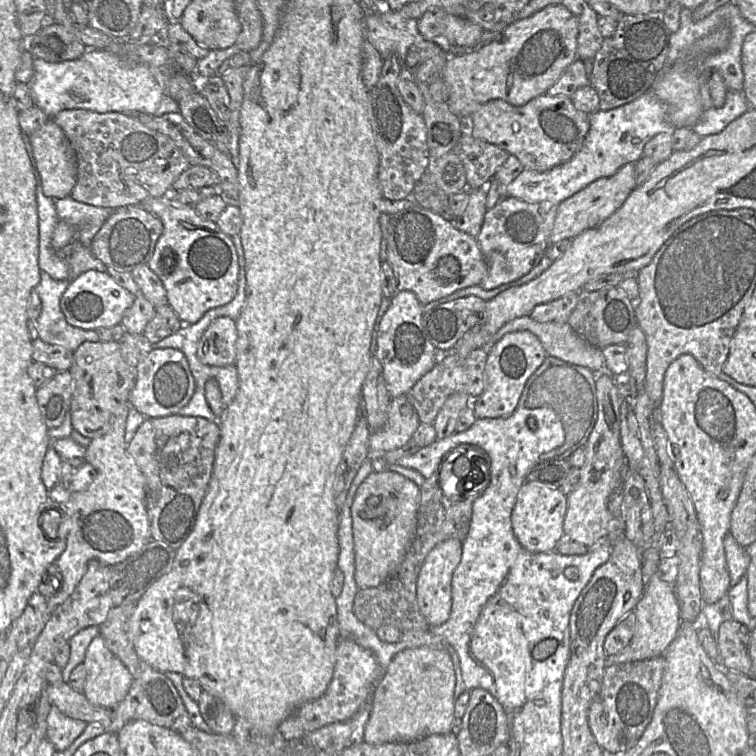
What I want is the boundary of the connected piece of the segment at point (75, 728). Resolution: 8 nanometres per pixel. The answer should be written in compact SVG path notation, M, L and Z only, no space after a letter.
M52 706L47 716L46 738L56 751L63 751L81 735L86 726L85 721L70 718Z

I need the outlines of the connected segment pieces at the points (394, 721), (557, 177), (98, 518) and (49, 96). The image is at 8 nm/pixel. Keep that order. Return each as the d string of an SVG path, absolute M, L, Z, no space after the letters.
M423 646L401 650L374 688L364 741L371 745L409 743L429 735L450 733L455 719L455 683L453 662L445 649Z
M649 90L627 104L606 111L599 110L589 115L590 128L584 143L569 161L545 172L523 169L506 187L506 194L528 203L551 202L559 205L595 180L613 176L627 163L636 163L643 156L645 144L658 133L672 134L676 127L668 119L667 110L667 104L659 99L652 90Z
M121 404L116 410L116 415L110 429L100 437L91 439L87 446L84 459L97 470L97 476L92 483L86 489L77 492L68 491L61 483L58 483L48 492L47 498L52 499L56 504L61 504L61 506L51 506L49 509L56 507L57 510L51 510L49 512L47 510L45 512L46 515L43 516L43 527L49 531L52 529L52 521L58 518L50 515L52 512L59 511L60 509L68 515L71 521L71 529L67 536L66 548L55 560L63 576L63 584L59 591L47 598L49 610L54 610L56 606L62 604L67 597L72 594L86 573L89 561L98 560L102 564L108 565L122 562L130 555L139 551L151 540L149 519L145 506L146 479L132 457L127 453L126 447L128 443L125 442L124 438L126 419L130 407L130 404Z
M87 49L76 60L59 63L34 58L33 69L34 75L27 85L34 105L48 118L70 109L153 115L165 95L146 65L129 64L108 50Z

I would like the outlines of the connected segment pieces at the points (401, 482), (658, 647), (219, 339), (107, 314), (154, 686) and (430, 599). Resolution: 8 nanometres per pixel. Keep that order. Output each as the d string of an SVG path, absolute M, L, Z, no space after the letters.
M388 469L372 471L360 484L351 505L355 581L359 589L380 585L400 565L415 535L419 501L420 488Z
M656 573L645 586L643 595L634 608L634 613L636 629L630 643L617 654L608 656L606 666L662 656L675 639L681 624L679 605L673 585L661 580Z
M229 317L213 320L203 333L197 357L205 365L222 367L236 361L236 322Z
M89 270L69 281L61 297L60 308L67 323L76 328L95 330L119 325L136 298L105 272Z
M154 668L145 671L141 677L133 679L126 697L113 711L118 719L122 719L122 721L129 722L142 719L178 733L193 726L181 696L172 681L165 673Z
M448 539L437 544L426 556L417 579L417 601L420 612L430 626L445 623L452 609L452 576L462 558L462 542Z

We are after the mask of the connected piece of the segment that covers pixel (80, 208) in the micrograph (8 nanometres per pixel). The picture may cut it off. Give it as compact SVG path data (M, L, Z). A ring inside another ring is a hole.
M66 197L54 200L57 215L75 229L75 239L84 247L90 248L97 232L116 209L101 208L80 203Z

